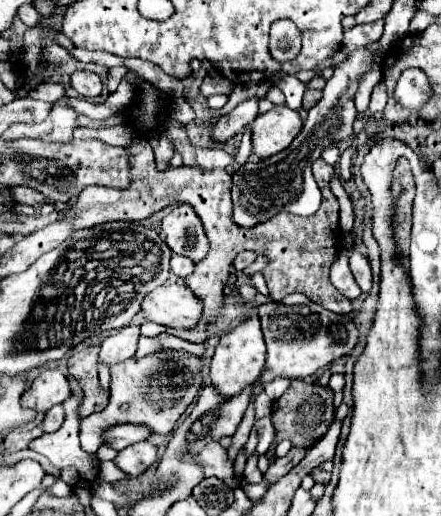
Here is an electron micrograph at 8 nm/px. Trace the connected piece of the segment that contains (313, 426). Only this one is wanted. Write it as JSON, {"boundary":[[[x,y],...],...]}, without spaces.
{"boundary":[[[293,381],[291,387],[275,401],[273,405],[273,415],[271,421],[275,425],[275,441],[271,445],[271,449],[267,451],[267,457],[273,459],[273,451],[275,445],[281,439],[289,439],[293,445],[299,447],[311,447],[317,439],[317,435],[325,435],[331,421],[335,417],[335,407],[333,407],[333,391],[329,387],[319,387],[317,383],[301,383],[301,381]]]}

